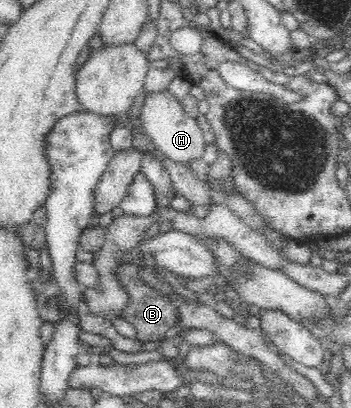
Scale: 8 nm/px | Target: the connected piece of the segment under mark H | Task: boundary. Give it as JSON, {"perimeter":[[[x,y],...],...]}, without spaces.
{"perimeter":[[[168,90],[160,92],[147,92],[144,106],[142,106],[142,131],[152,139],[153,145],[168,160],[183,164],[190,169],[192,160],[200,160],[206,150],[206,139],[204,133],[195,119],[186,114],[181,102],[174,98]]]}

